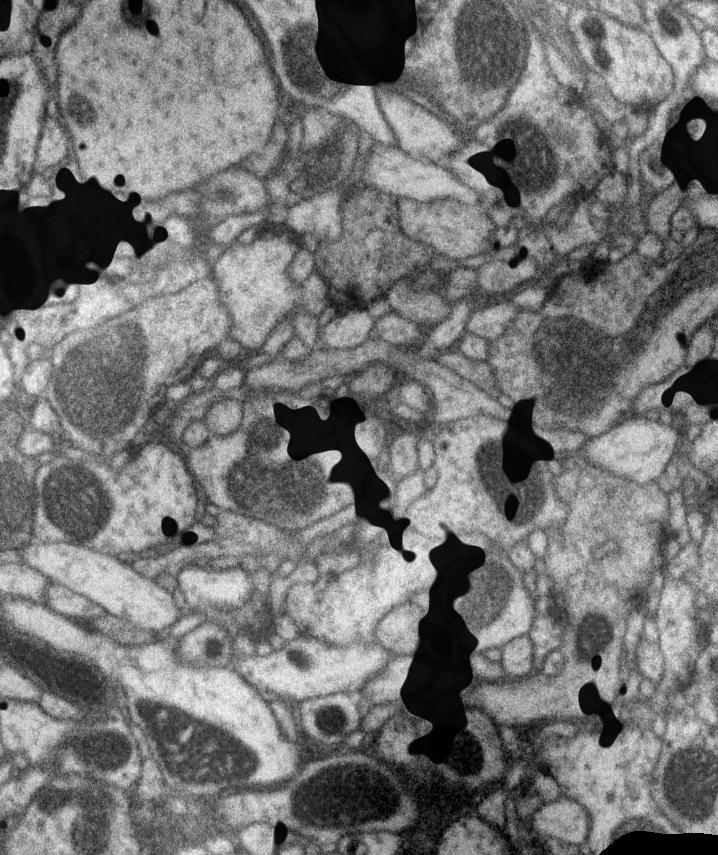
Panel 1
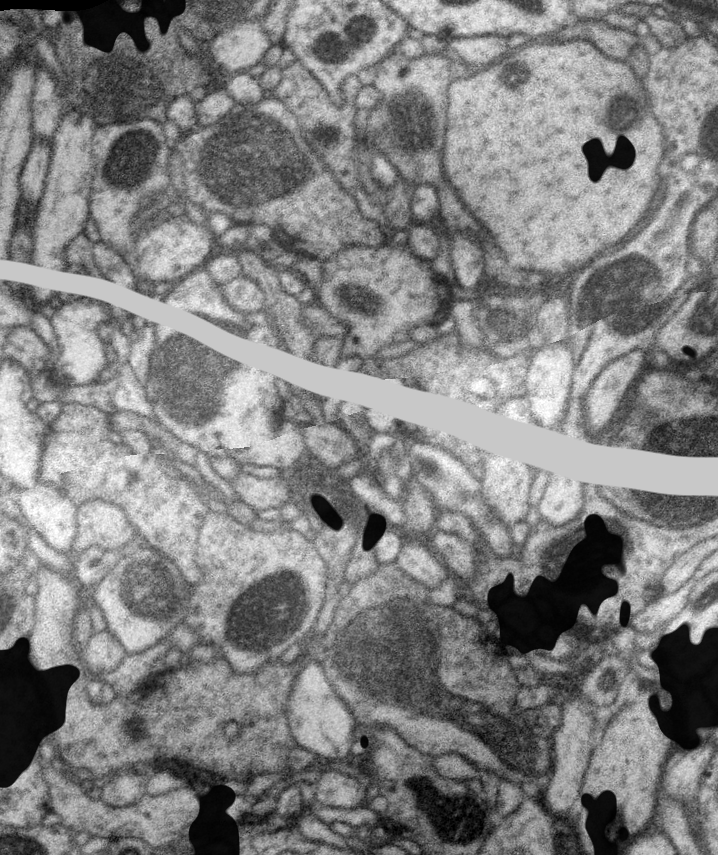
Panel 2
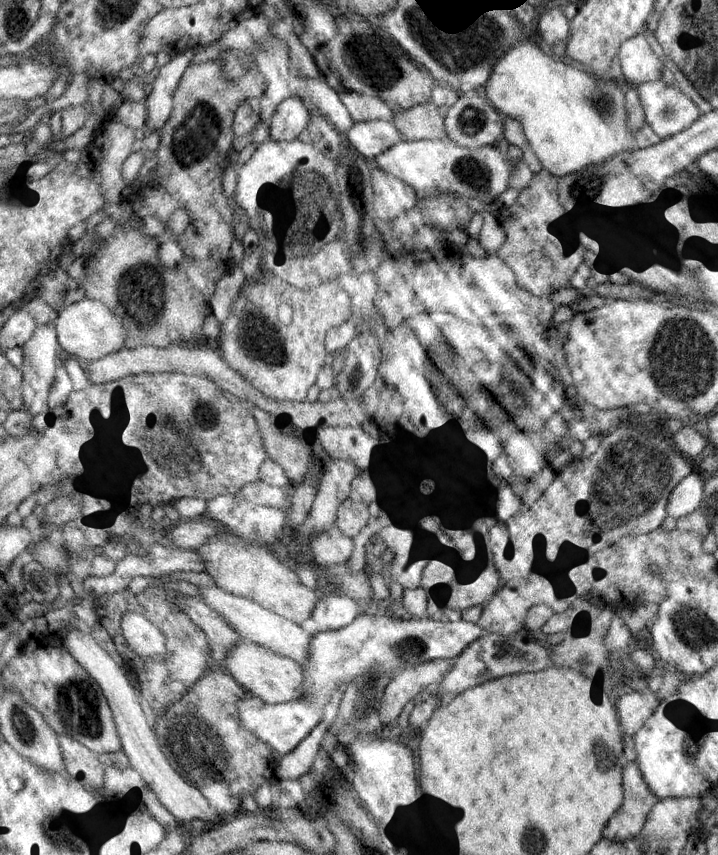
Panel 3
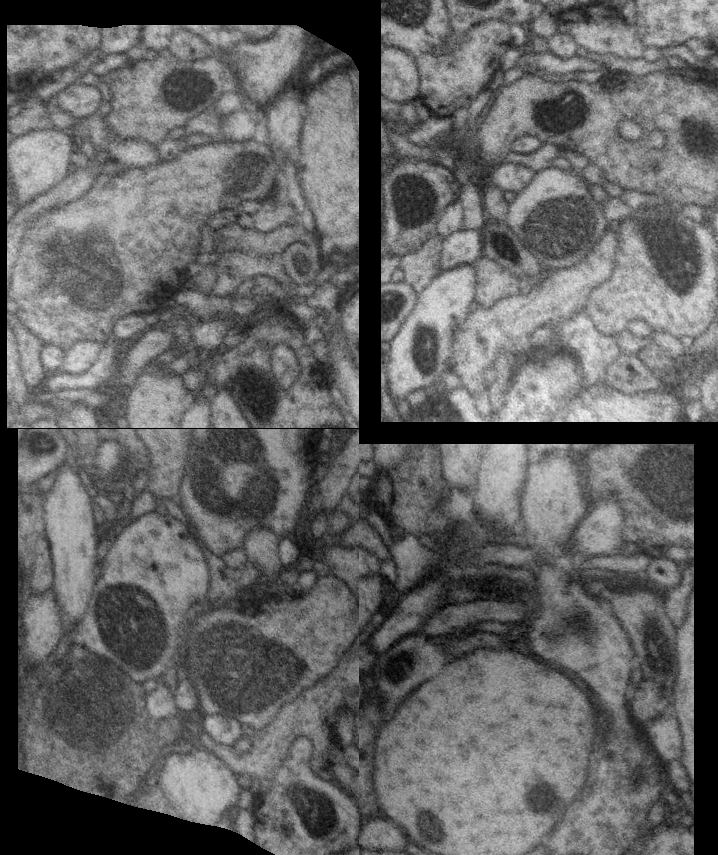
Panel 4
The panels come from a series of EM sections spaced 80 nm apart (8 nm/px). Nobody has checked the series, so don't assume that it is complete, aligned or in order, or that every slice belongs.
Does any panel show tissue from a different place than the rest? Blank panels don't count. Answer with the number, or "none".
none

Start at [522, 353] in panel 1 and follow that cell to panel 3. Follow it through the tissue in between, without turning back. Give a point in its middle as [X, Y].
[137, 441]

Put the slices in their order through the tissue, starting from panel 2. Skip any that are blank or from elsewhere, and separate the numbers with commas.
2, 1, 4, 3

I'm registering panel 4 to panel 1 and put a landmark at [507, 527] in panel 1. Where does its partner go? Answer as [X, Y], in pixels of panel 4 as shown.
[627, 225]

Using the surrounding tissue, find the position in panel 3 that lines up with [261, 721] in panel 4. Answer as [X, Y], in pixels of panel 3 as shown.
[652, 519]

